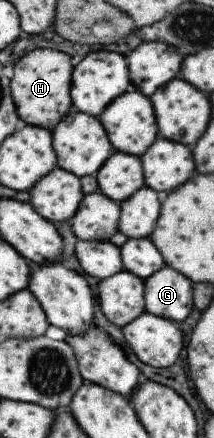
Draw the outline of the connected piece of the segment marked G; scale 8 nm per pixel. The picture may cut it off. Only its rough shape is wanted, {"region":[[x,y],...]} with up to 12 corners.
{"region":[[163,265],[144,280],[145,311],[182,321],[193,285]]}

